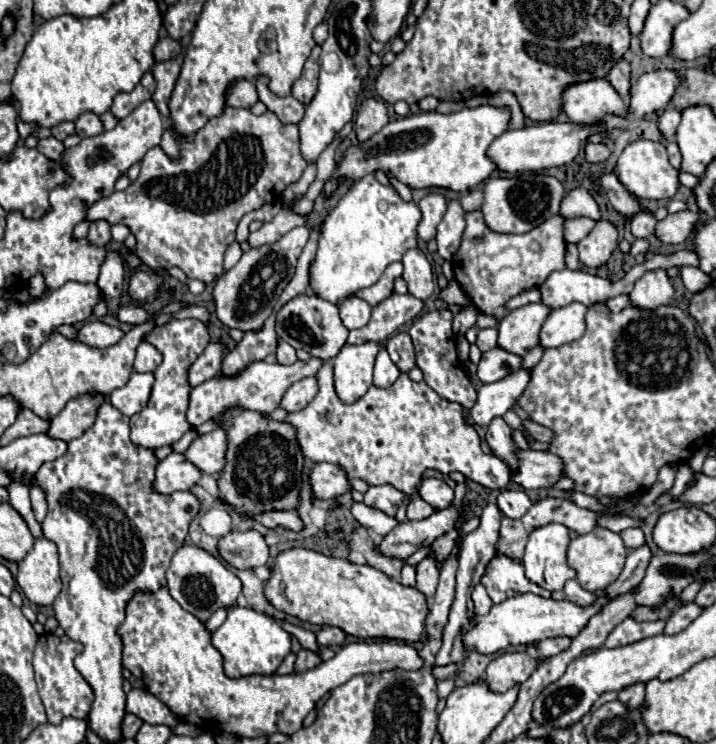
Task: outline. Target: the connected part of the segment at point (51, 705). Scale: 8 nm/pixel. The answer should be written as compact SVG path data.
M55 634L39 636L37 648L33 652L33 668L35 668L39 694L41 694L41 700L43 700L43 706L47 710L47 718L51 724L59 724L67 716L87 718L91 710L93 690L73 666L73 660L79 652L81 652L81 644L77 644L69 636L55 636Z

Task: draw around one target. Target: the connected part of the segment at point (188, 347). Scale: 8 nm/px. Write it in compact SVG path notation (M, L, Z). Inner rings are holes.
M173 318L167 324L155 326L151 332L147 332L145 340L163 354L163 362L155 370L155 384L151 390L149 404L141 412L131 416L131 440L137 446L157 450L161 446L171 446L187 430L191 430L191 424L187 422L187 408L189 408L187 400L189 400L189 392L193 390L191 384L187 382L189 368L201 356L201 352L205 350L211 338L203 322Z

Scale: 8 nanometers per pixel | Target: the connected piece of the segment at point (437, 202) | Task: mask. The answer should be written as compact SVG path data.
M427 194L425 198L419 200L419 208L421 208L423 218L421 218L417 232L419 232L419 238L429 242L431 238L435 238L435 228L445 214L447 200L443 194Z

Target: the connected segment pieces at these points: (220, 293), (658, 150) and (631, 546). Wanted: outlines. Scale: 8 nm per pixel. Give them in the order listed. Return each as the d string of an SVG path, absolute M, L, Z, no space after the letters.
M297 226L289 230L275 244L247 250L237 262L237 266L227 270L215 284L213 294L215 294L215 304L217 304L217 318L225 326L239 328L243 332L261 328L261 324L271 314L273 304L277 302L277 296L283 292L285 284L291 280L297 258L303 252L303 246L307 244L307 240L309 240L309 228Z
M637 140L627 144L627 148L621 152L617 164L615 164L615 174L619 182L639 200L669 200L675 196L679 188L679 178L677 170L669 164L667 160L667 150L665 144L661 142L651 142L651 140Z
M627 528L621 532L621 538L627 550L637 550L645 544L645 534L641 528Z

